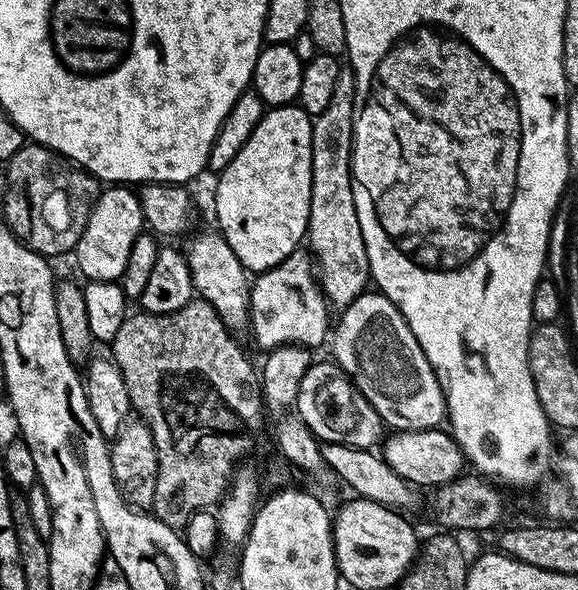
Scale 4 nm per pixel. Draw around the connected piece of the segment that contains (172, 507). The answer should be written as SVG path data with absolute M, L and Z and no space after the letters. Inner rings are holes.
M193 299L186 303L186 307L182 307L173 313L136 311L133 317L132 314L125 316L122 327L118 327L118 335L114 335L114 339L110 342L110 349L112 349L110 350L110 356L122 371L122 379L126 381L126 391L130 395L130 403L135 416L150 427L154 437L154 447L158 455L158 487L154 495L151 512L159 521L166 523L171 529L177 531L183 530L195 513L211 510L223 498L224 494L228 492L234 470L243 462L240 460L255 447L256 436L260 433L262 394L258 380L258 369L257 366L254 367L248 362L247 355L240 350L240 345L235 340L238 341L224 325L218 311L211 306L211 303L201 299Z

